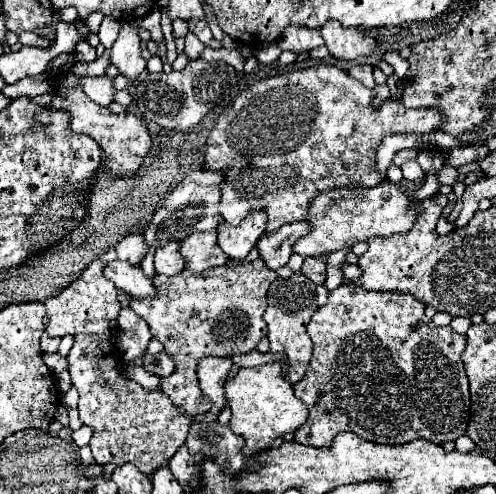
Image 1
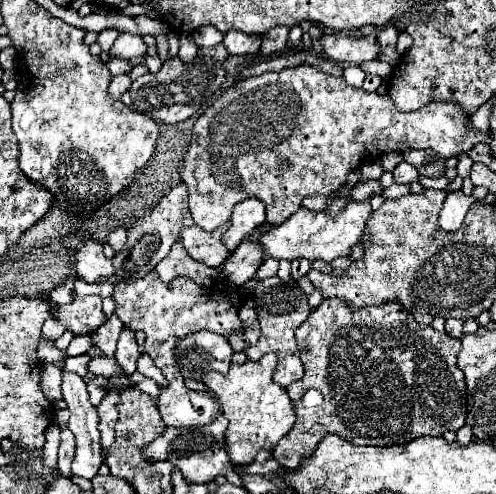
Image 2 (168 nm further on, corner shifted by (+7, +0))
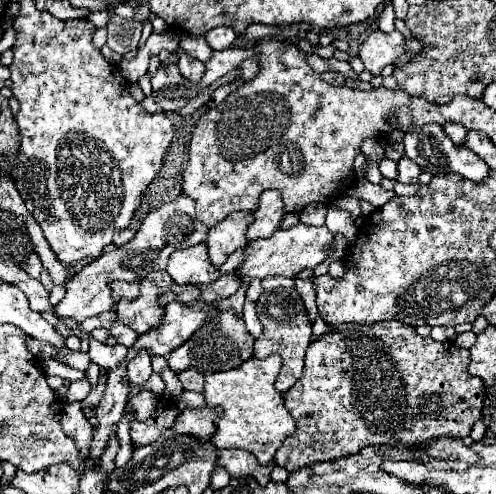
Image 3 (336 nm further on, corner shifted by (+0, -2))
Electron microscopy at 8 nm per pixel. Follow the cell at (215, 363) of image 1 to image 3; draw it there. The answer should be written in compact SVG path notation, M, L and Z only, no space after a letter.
M220 311L220 319L216 323L204 323L184 345L168 355L168 365L176 373L184 369L198 369L200 373L228 371L252 357L252 345L254 337L248 333L242 317L232 315L232 311Z

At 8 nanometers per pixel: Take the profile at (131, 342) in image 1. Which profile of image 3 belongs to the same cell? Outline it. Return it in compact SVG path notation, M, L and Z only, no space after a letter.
M140 351L130 363L128 363L128 381L134 385L144 385L152 375L150 367L150 355L146 351Z

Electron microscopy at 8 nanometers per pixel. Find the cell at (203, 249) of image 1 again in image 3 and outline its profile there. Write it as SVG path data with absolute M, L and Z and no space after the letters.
M236 211L208 231L206 245L212 265L220 267L228 259L228 255L232 255L236 249L248 243L246 231L250 223L252 223L252 213Z

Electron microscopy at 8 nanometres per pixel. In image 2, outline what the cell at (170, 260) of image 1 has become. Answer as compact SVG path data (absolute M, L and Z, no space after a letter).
M179 241L171 247L169 255L157 265L155 271L159 273L161 281L171 281L179 275L185 275L185 277L197 281L199 285L207 285L207 287L213 285L217 279L217 271L205 267L203 263L193 261Z

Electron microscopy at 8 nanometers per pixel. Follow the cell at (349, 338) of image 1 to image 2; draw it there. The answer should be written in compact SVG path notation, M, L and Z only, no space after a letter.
M325 299L317 309L311 311L309 319L297 327L295 331L295 337L297 337L297 345L299 345L299 351L301 351L301 361L305 365L305 375L291 383L285 391L295 407L295 413L297 413L297 421L295 425L291 427L291 431L279 441L279 445L273 449L273 457L285 467L285 469L295 469L299 467L299 461L301 457L307 457L309 453L313 453L313 449L317 447L317 443L327 435L327 433L335 433L339 435L341 439L353 443L353 445L403 445L403 443L409 443L417 437L423 437L423 435L443 435L445 431L459 431L463 425L465 425L465 415L467 415L467 389L465 389L465 379L463 379L463 373L461 369L457 367L457 355L461 351L461 341L457 337L451 337L449 333L439 333L435 331L431 325L421 325L413 319L413 315L407 311L407 309L401 309L401 303L399 301L389 301L385 305L373 305L369 309L347 309L345 301L337 301L337 299Z

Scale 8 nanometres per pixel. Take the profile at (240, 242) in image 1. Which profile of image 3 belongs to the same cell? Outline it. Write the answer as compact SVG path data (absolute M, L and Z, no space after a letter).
M268 189L262 193L258 209L254 211L254 223L248 227L248 241L268 237L280 229L280 223L288 211L284 211L284 203L276 189Z

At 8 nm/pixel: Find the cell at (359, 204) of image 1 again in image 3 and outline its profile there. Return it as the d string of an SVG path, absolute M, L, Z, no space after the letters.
M298 223L286 231L276 231L268 239L250 241L246 245L246 251L244 251L244 255L246 255L244 263L240 267L236 267L236 275L240 277L240 287L230 299L224 299L220 303L220 309L234 309L236 313L242 313L244 297L246 297L246 289L250 285L250 279L254 279L254 277L264 279L270 275L296 277L302 269L314 269L316 265L320 265L328 257L330 249L332 249L332 235L330 235L328 227L310 227L304 223Z

